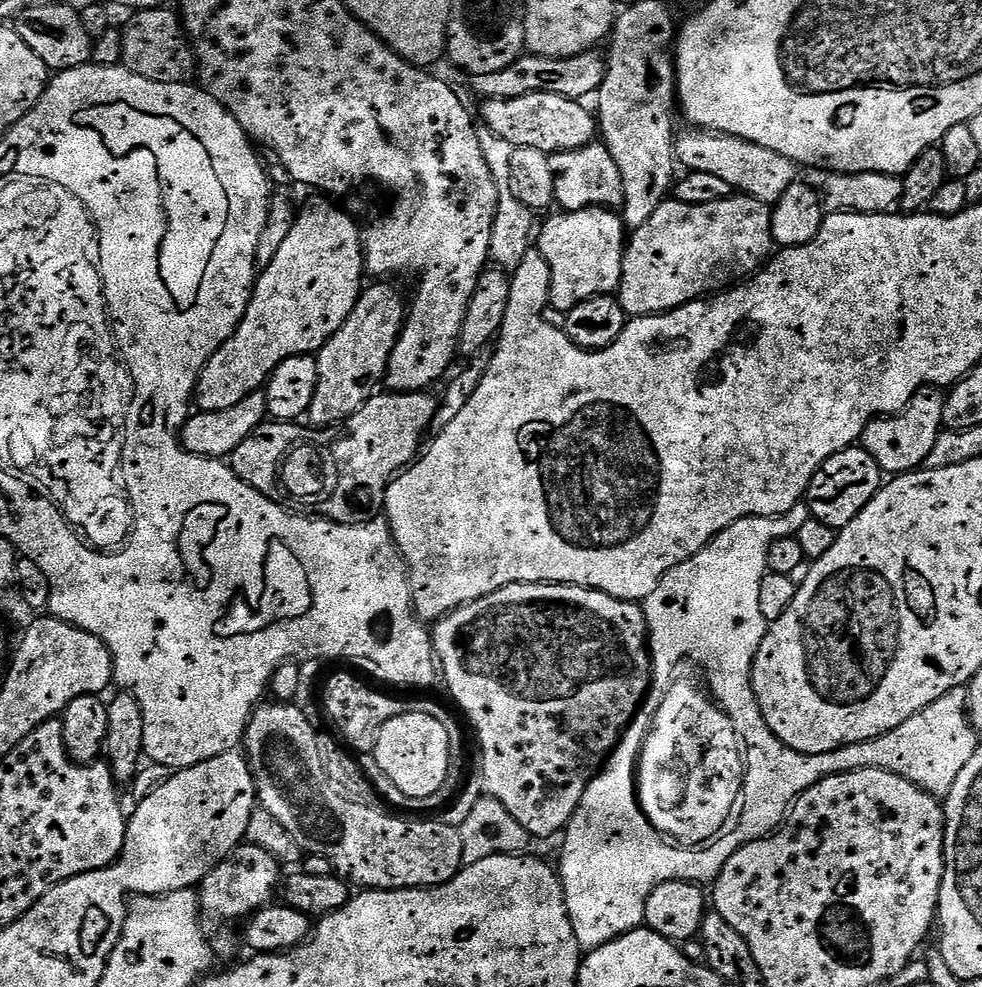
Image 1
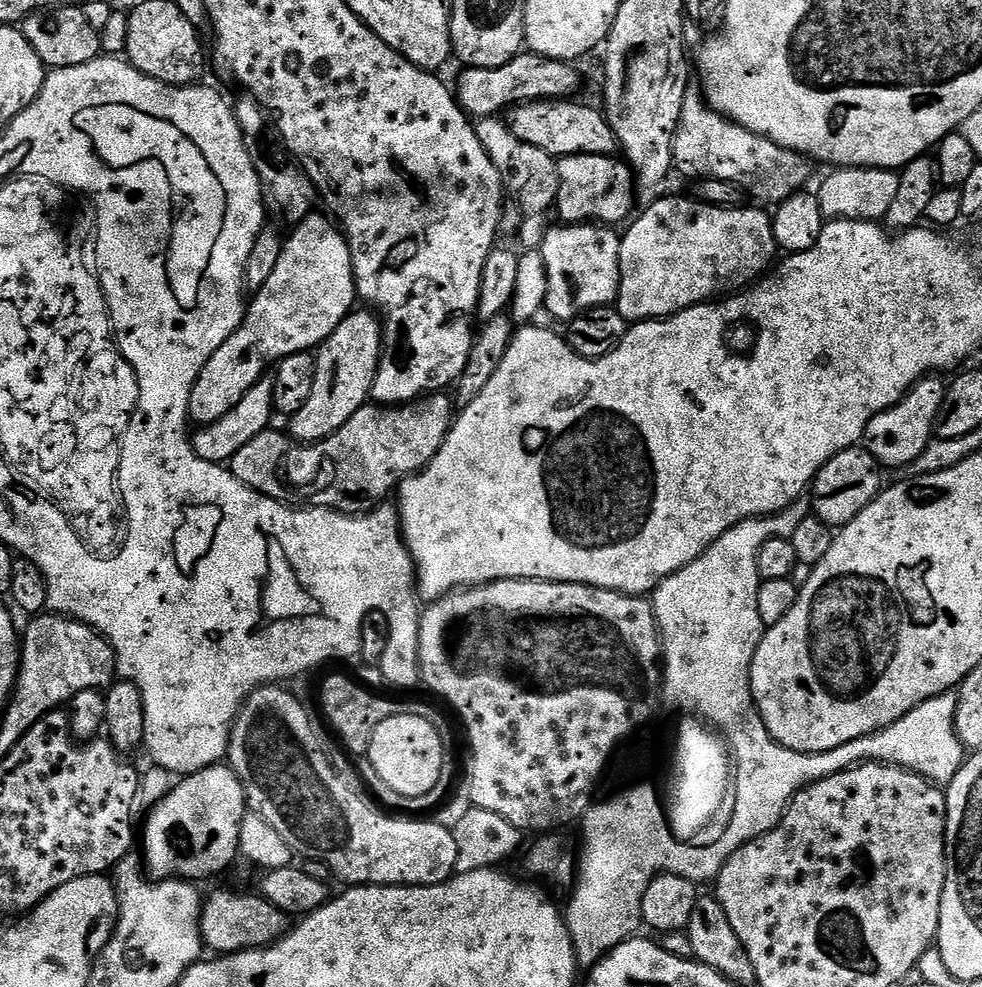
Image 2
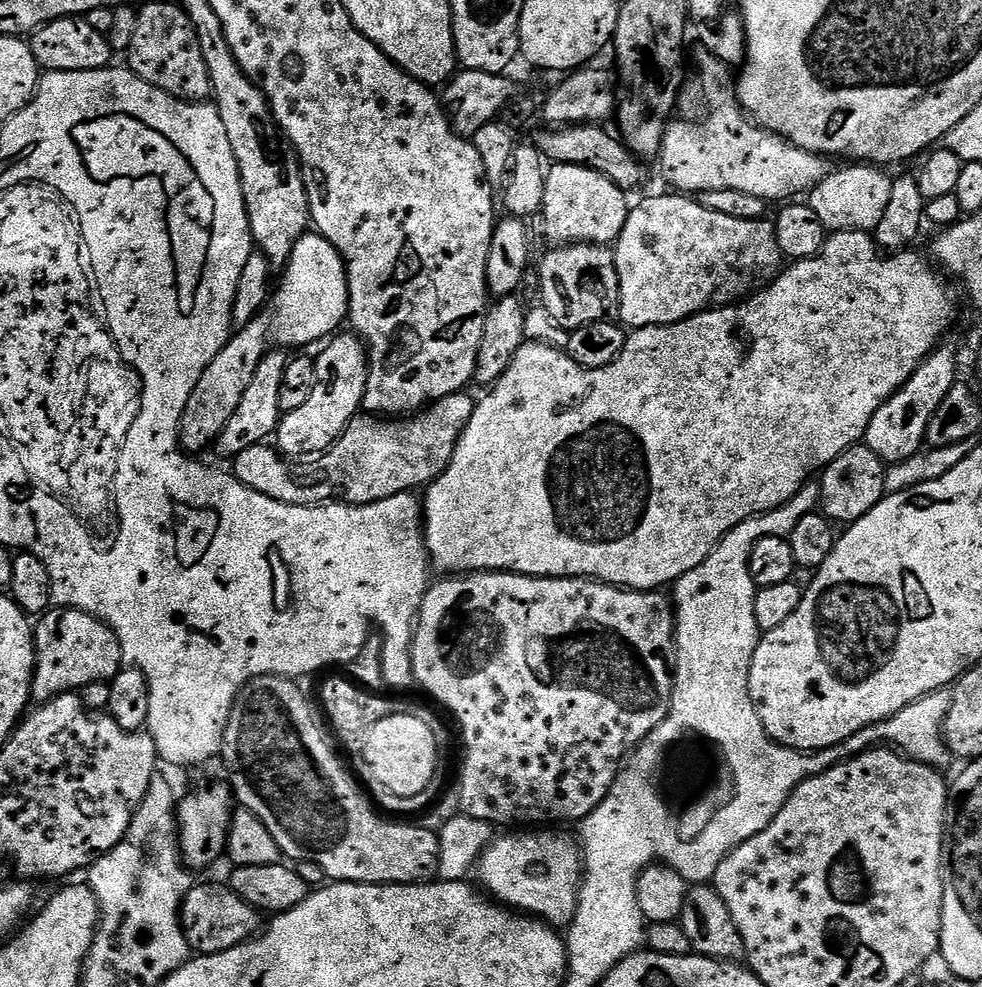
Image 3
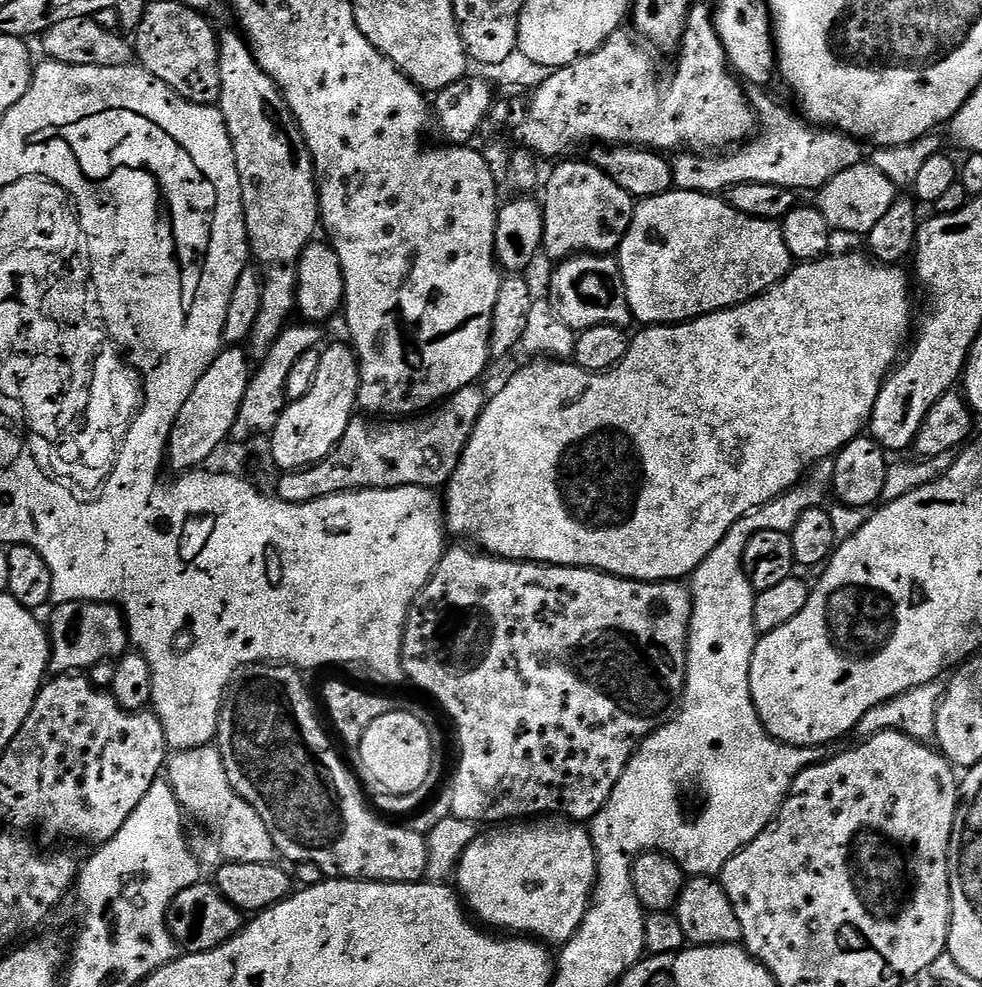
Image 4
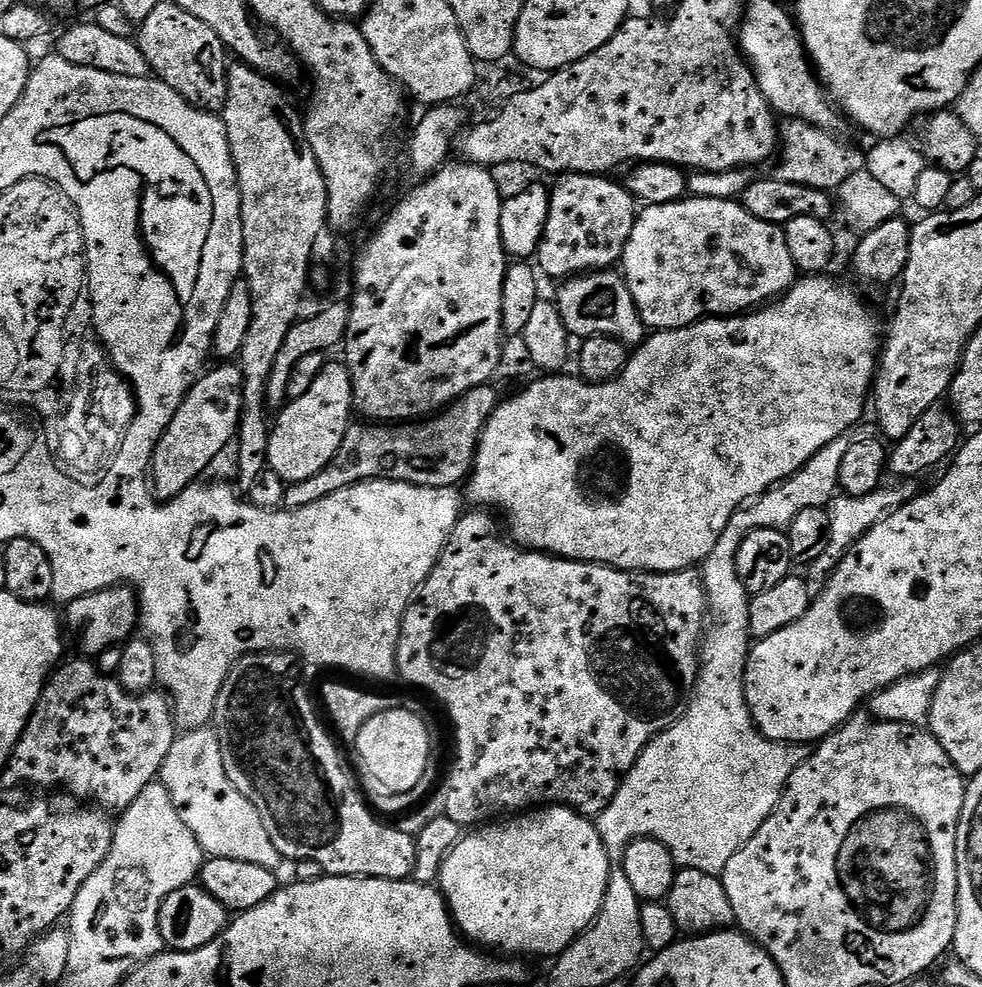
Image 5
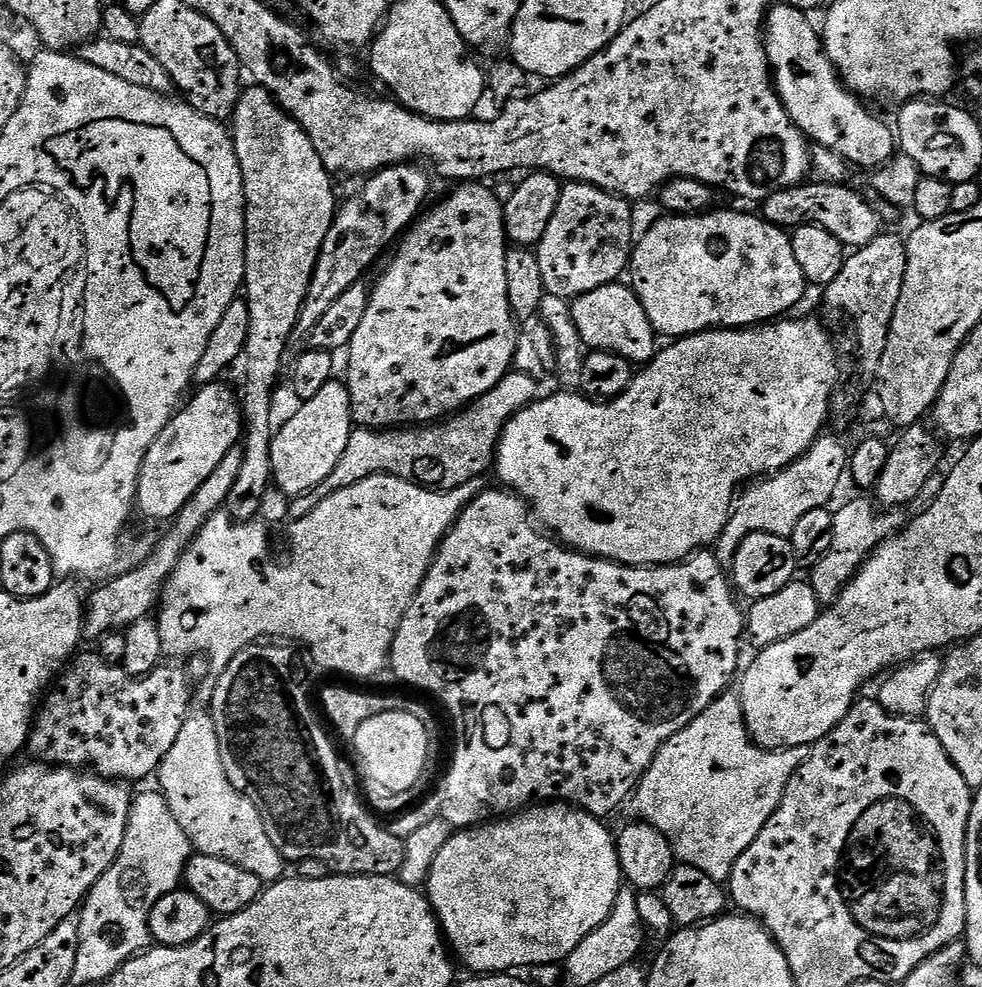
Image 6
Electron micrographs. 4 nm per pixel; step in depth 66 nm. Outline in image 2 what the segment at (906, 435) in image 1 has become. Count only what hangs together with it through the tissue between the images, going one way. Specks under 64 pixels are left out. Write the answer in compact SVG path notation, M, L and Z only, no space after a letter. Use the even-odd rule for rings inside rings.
M925 378L912 387L912 391L898 401L893 408L873 418L864 431L863 447L885 469L907 469L908 465L926 450L926 446L934 438L938 410L944 401L945 381L940 378Z

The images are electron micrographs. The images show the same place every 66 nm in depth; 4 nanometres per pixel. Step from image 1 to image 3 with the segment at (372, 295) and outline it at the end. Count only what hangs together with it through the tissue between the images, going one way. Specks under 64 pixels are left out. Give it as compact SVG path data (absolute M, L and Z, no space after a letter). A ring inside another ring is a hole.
M333 335L319 349L320 356L315 357L314 394L306 398L306 406L298 406L298 410L281 415L274 440L285 457L308 458L311 452L327 453L343 436L348 423L361 411L368 377L368 350L358 335L340 335Z

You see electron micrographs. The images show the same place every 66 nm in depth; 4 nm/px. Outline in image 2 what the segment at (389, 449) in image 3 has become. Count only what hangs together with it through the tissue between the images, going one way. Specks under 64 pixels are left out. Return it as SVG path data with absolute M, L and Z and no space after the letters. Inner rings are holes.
M432 394L399 406L381 406L375 402L365 404L352 415L352 440L345 434L339 435L334 448L336 457L319 461L317 471L324 487L311 507L348 512L352 498L351 511L356 514L381 507L387 501L384 499L397 491L400 481L416 475L436 457L453 423L454 400L448 394ZM351 444L352 468L344 457Z

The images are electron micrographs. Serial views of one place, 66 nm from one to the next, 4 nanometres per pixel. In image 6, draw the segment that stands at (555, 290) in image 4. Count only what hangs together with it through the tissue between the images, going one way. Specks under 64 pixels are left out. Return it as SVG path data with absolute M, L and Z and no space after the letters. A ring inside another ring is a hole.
M617 282L598 286L598 290L571 301L574 326L577 327L585 349L597 352L613 352L626 358L634 366L643 366L655 358L658 351L658 333L652 329L646 310L627 283Z

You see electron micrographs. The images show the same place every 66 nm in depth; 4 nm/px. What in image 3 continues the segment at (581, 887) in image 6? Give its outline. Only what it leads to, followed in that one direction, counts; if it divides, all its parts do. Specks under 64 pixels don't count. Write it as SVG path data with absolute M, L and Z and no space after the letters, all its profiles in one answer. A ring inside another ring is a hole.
M520 830L517 831L520 832L517 836L504 836L501 840L500 837L493 839L492 843L479 855L478 871L480 870L481 880L479 883L493 901L509 909L543 920L545 924L567 926L572 923L576 913L580 885L586 871L581 845L568 836L555 836L552 830L541 831L544 832L541 836L535 836L528 831L532 830Z

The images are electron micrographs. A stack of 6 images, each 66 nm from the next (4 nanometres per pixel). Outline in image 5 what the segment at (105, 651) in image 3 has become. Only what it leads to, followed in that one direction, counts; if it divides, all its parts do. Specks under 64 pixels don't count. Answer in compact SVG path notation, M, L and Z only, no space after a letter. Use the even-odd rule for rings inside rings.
M117 586L98 590L94 594L67 601L66 636L76 643L77 653L88 658L99 657L101 652L123 646L137 635L140 622L140 602L131 587Z

